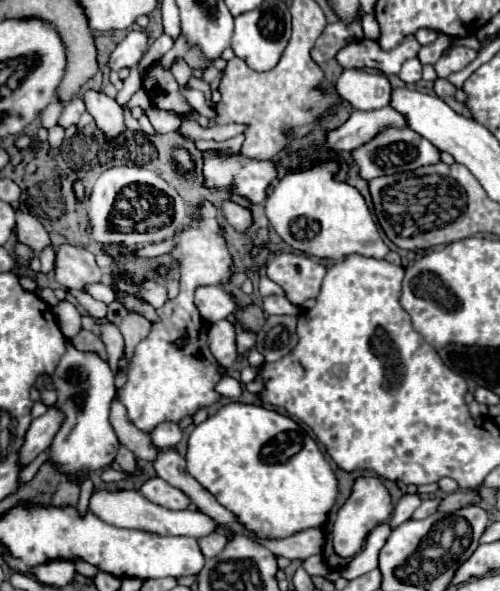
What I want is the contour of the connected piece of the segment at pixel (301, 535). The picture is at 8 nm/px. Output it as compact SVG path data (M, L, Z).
M312 528L312 530L298 532L290 538L284 538L284 540L258 540L258 542L264 544L276 556L284 556L288 560L302 562L312 554L322 554L326 538L324 538L322 530Z

